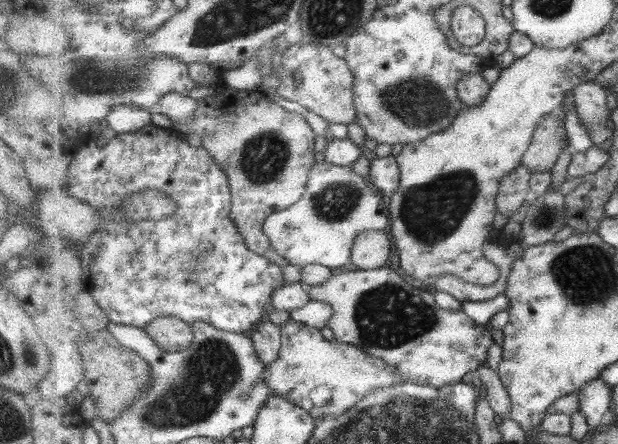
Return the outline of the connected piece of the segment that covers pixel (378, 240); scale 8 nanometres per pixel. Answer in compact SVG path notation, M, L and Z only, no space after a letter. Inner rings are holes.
M383 230L362 231L354 243L351 263L360 270L378 269L386 265L392 255L392 241Z

